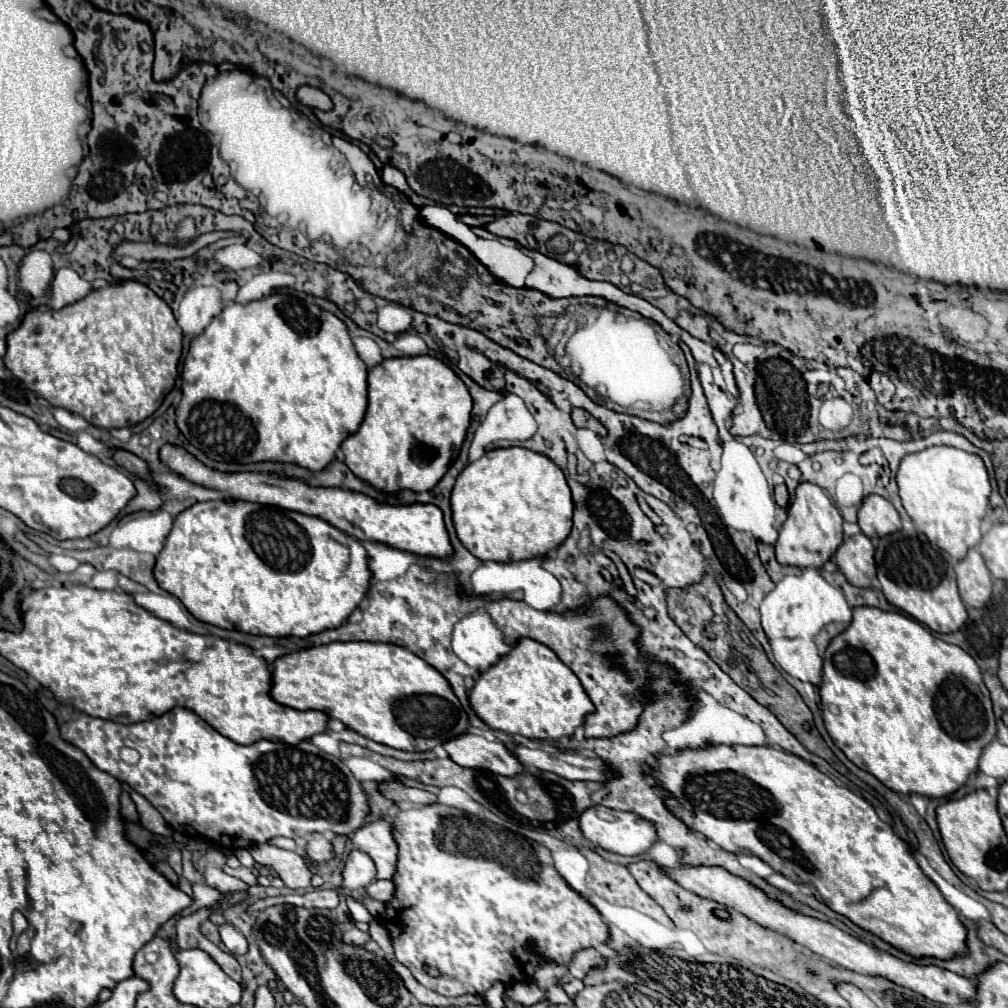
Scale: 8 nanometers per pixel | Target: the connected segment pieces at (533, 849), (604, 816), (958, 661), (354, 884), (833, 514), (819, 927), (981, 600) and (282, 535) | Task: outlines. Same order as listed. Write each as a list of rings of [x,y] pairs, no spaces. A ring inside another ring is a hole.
[[[435,803],[435,805],[427,805],[427,807],[421,807],[421,809],[409,809],[409,811],[399,811],[395,817],[393,817],[393,827],[395,827],[395,839],[399,843],[399,861],[397,861],[397,875],[393,877],[393,883],[397,885],[397,891],[395,891],[395,897],[391,903],[387,903],[387,909],[385,909],[385,917],[383,921],[391,927],[397,929],[391,931],[389,929],[389,935],[391,935],[391,943],[393,943],[393,949],[395,949],[395,957],[399,963],[403,963],[411,973],[413,977],[441,993],[441,995],[465,995],[465,993],[471,993],[471,995],[485,995],[485,991],[495,983],[495,981],[503,981],[503,983],[517,983],[517,981],[527,981],[533,977],[533,971],[543,965],[545,961],[555,961],[559,965],[567,965],[571,959],[573,959],[573,953],[579,951],[579,949],[587,949],[591,947],[591,943],[607,943],[609,939],[609,929],[607,925],[603,923],[599,911],[585,899],[581,897],[577,891],[569,889],[569,885],[565,883],[565,879],[557,873],[557,869],[553,867],[553,859],[551,859],[551,853],[547,847],[535,843],[535,841],[527,841],[523,839],[521,835],[515,835],[511,833],[509,829],[503,829],[503,827],[497,827],[497,825],[487,825],[485,821],[477,819],[475,815],[469,815],[461,809],[455,809],[455,807],[445,807],[441,803]],[[423,965],[433,965],[441,971],[441,977],[431,977],[423,971]]]
[[[603,805],[587,809],[581,815],[579,825],[581,825],[583,835],[595,847],[603,847],[603,849],[619,853],[619,855],[641,855],[657,841],[657,827],[653,821],[645,821],[643,817],[639,817],[637,813],[631,813],[631,811],[615,811],[615,809],[603,807]]]
[[[855,607],[853,609],[853,621],[851,625],[831,639],[825,657],[823,657],[823,679],[819,685],[821,695],[821,711],[823,711],[823,723],[827,733],[831,735],[833,743],[847,755],[849,761],[853,761],[859,769],[865,769],[873,777],[877,777],[885,787],[893,789],[899,795],[927,795],[927,797],[947,797],[955,793],[971,773],[977,771],[977,761],[981,755],[981,749],[989,745],[995,737],[995,715],[991,709],[989,691],[983,683],[981,669],[977,667],[975,659],[965,653],[961,647],[945,643],[937,637],[933,637],[921,623],[913,621],[911,617],[905,617],[895,611],[883,611],[877,607]]]
[[[353,849],[349,853],[345,869],[343,869],[343,885],[345,885],[345,889],[349,889],[349,891],[363,889],[371,881],[375,881],[375,875],[377,875],[377,869],[375,869],[373,859],[367,853],[363,853],[359,849]]]
[[[801,481],[795,489],[795,497],[787,507],[787,519],[779,529],[779,539],[775,543],[777,561],[783,565],[795,567],[823,567],[825,561],[837,551],[843,543],[843,517],[837,507],[831,503],[829,495],[815,483]]]
[[[683,865],[683,867],[677,867],[677,869],[663,869],[663,871],[669,873],[669,877],[677,879],[677,883],[681,883],[681,887],[685,887],[685,889],[701,895],[701,897],[713,899],[719,905],[725,905],[729,909],[737,909],[739,913],[747,915],[749,919],[757,921],[763,927],[769,927],[773,931],[781,931],[783,935],[791,937],[795,943],[803,945],[805,949],[809,949],[809,951],[813,951],[813,953],[817,953],[817,955],[821,955],[825,959],[831,959],[839,967],[845,967],[849,971],[863,973],[863,975],[887,977],[897,985],[909,987],[909,989],[921,993],[923,997],[927,997],[931,1001],[937,1001],[937,1003],[945,1003],[945,1005],[973,1005],[973,1001],[975,1001],[977,985],[973,981],[969,981],[965,977],[959,977],[959,975],[955,975],[951,971],[939,969],[935,965],[921,967],[921,965],[905,963],[905,961],[901,961],[897,957],[891,957],[889,953],[883,953],[883,951],[875,949],[873,945],[867,945],[861,939],[855,939],[855,937],[843,933],[841,929],[833,927],[831,923],[825,923],[825,921],[819,921],[819,919],[813,919],[813,917],[807,917],[807,915],[801,915],[797,911],[787,909],[779,901],[769,899],[761,889],[753,887],[751,883],[747,883],[741,877],[735,877],[735,875],[727,873],[721,867]]]
[[[975,547],[955,565],[955,573],[961,599],[967,607],[983,607],[991,599],[991,573]]]
[[[221,499],[195,503],[175,517],[167,543],[157,557],[155,579],[161,589],[175,595],[203,623],[251,635],[309,637],[337,629],[347,621],[369,591],[371,571],[361,541],[319,517],[259,503]]]

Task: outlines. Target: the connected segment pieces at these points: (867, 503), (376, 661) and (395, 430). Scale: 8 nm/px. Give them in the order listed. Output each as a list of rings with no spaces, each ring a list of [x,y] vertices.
[[[867,495],[857,511],[857,525],[869,537],[889,535],[901,529],[899,513],[881,495]]]
[[[349,641],[283,655],[273,663],[271,695],[293,709],[319,709],[363,737],[403,751],[429,751],[469,729],[469,717],[449,681],[399,645]]]
[[[431,355],[417,357],[393,357],[369,369],[367,375],[367,411],[355,431],[341,443],[345,465],[359,477],[377,489],[387,493],[399,489],[429,491],[449,469],[457,449],[465,439],[471,421],[471,395],[467,385],[455,375],[451,367]]]

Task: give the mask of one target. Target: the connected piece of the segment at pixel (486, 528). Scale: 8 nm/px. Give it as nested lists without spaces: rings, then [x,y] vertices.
[[[507,447],[507,449],[491,449],[485,451],[485,455],[473,463],[469,463],[457,477],[457,483],[453,487],[451,493],[451,509],[453,509],[453,523],[455,523],[455,531],[461,539],[461,543],[481,561],[521,561],[521,559],[531,559],[531,557],[539,557],[539,555],[549,555],[551,551],[555,551],[563,541],[565,535],[569,535],[571,531],[571,515],[573,515],[573,501],[571,501],[571,491],[569,485],[565,481],[563,471],[547,457],[535,451],[529,451],[525,447]]]

